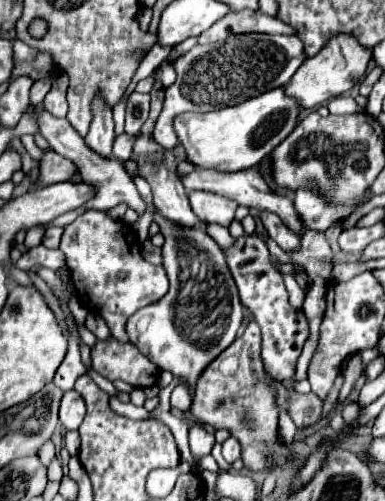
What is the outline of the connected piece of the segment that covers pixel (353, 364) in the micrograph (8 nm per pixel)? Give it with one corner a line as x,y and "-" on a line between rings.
359,353
349,356
345,364
344,383
339,394
339,404
348,399
355,383
361,377
363,371
362,358

